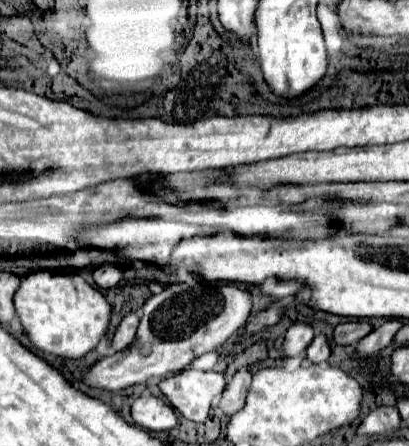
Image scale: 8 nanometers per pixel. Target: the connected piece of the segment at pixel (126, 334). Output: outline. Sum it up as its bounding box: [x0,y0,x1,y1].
[111,313,141,351]

